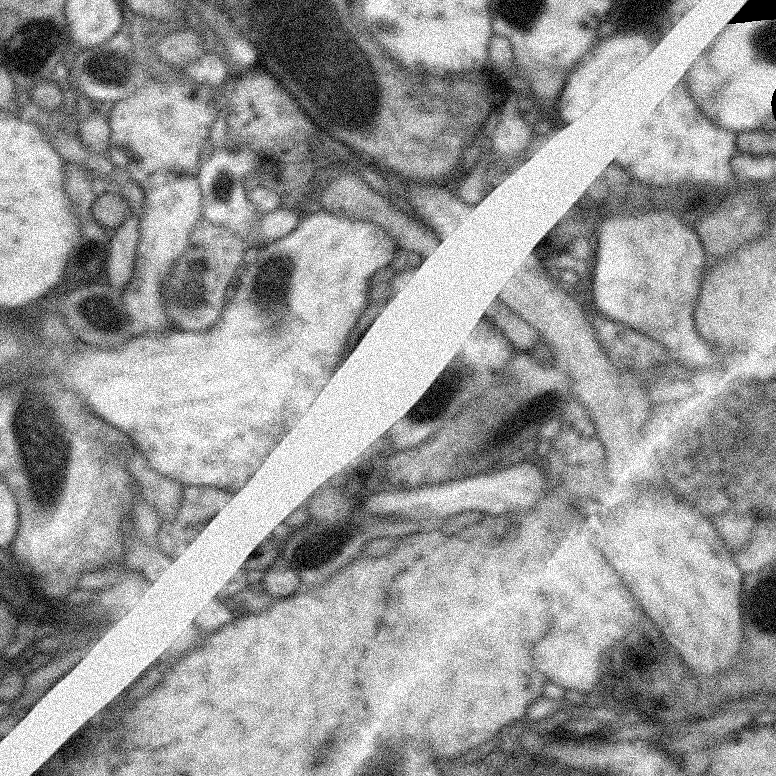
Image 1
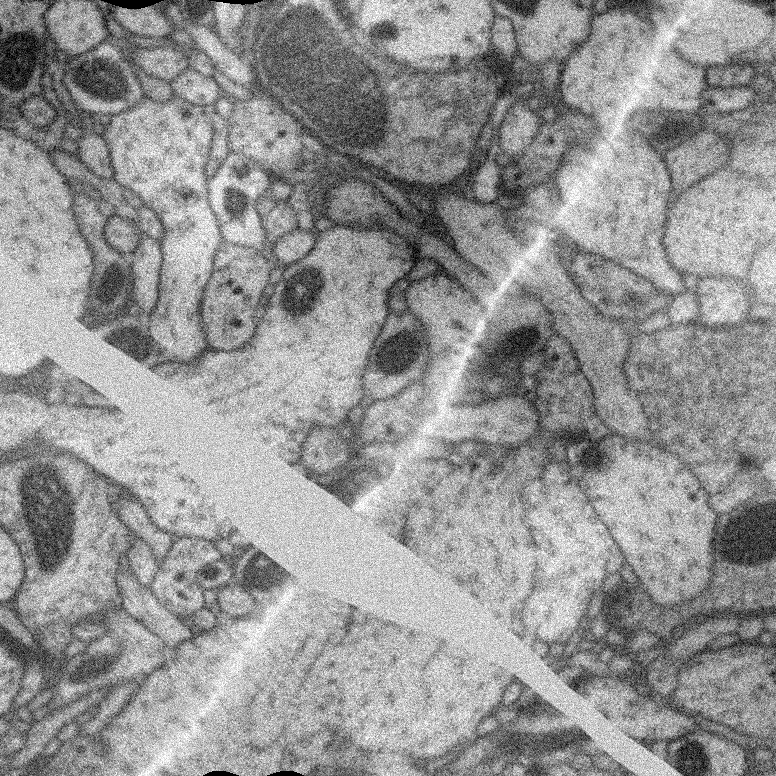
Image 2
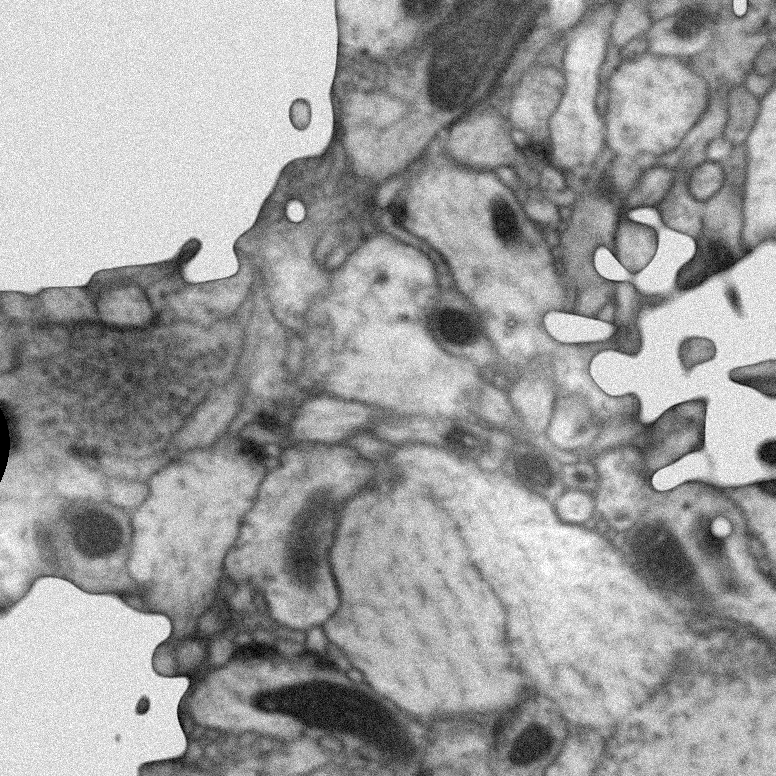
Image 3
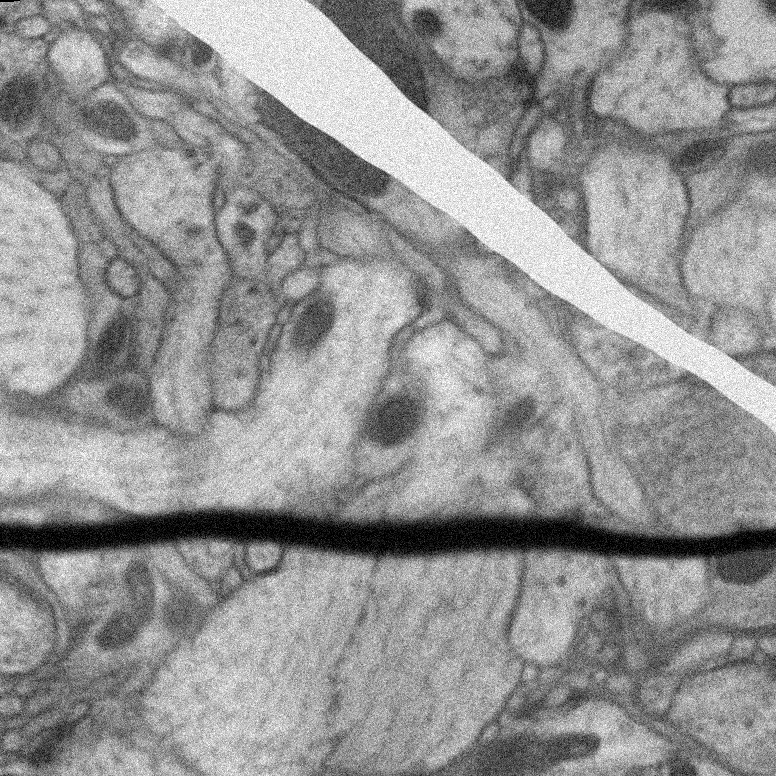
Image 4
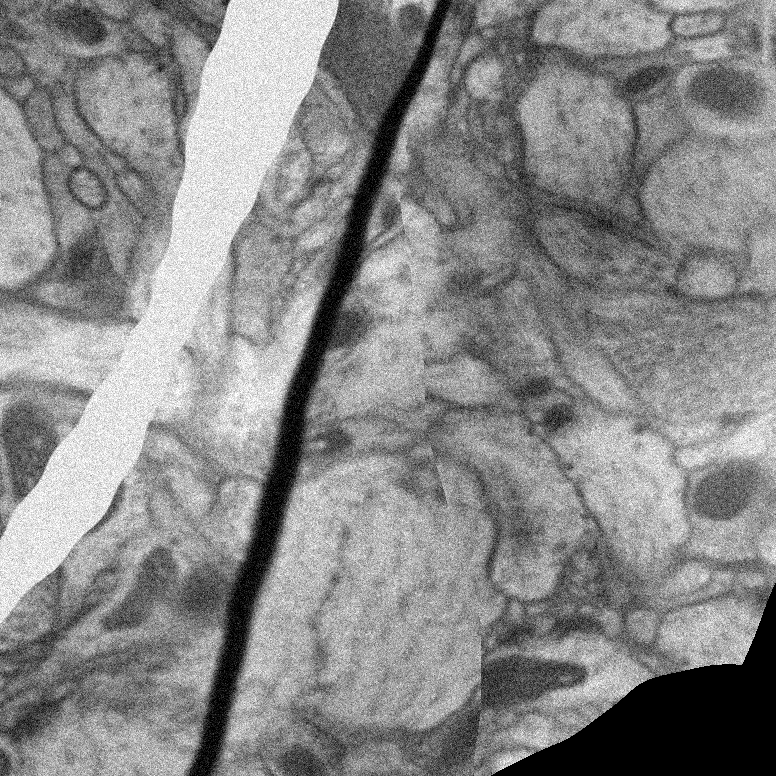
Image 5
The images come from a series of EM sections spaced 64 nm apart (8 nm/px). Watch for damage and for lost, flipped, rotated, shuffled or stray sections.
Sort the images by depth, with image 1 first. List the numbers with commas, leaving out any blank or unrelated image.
1, 2, 4, 5, 3

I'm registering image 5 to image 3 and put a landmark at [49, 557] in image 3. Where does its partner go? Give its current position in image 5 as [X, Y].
[771, 517]

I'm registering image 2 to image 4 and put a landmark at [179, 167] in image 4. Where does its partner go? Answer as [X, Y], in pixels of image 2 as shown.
[174, 126]

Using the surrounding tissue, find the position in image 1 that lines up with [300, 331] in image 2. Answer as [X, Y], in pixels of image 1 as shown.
[269, 318]

